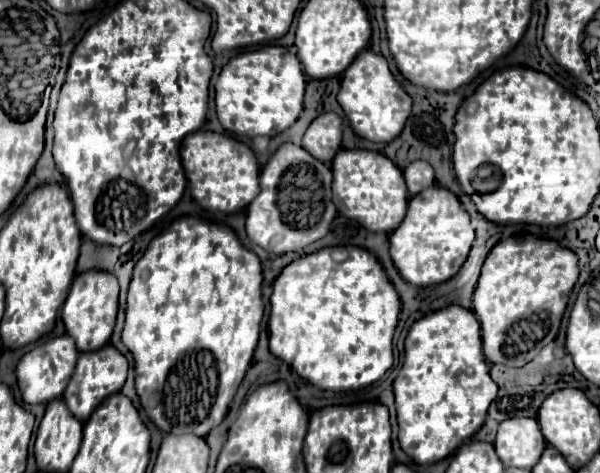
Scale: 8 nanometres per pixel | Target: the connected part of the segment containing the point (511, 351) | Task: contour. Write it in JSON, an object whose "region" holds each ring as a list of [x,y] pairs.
{"region":[[[513,236],[499,240],[489,252],[481,278],[473,294],[473,312],[481,324],[483,354],[491,364],[505,366],[525,366],[533,360],[541,348],[555,340],[563,312],[569,302],[569,294],[579,278],[579,258],[573,250],[563,248],[555,240],[535,238],[535,236]]]}

